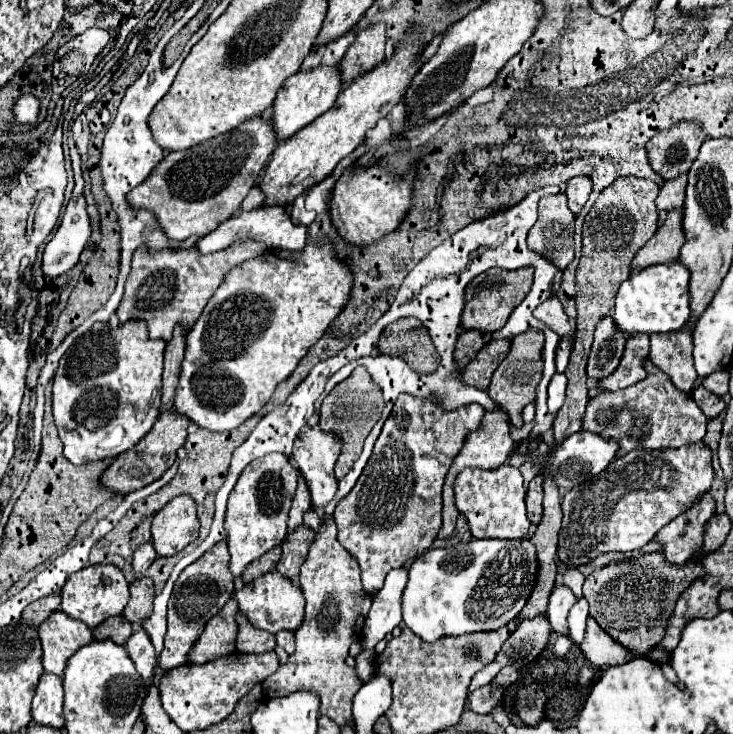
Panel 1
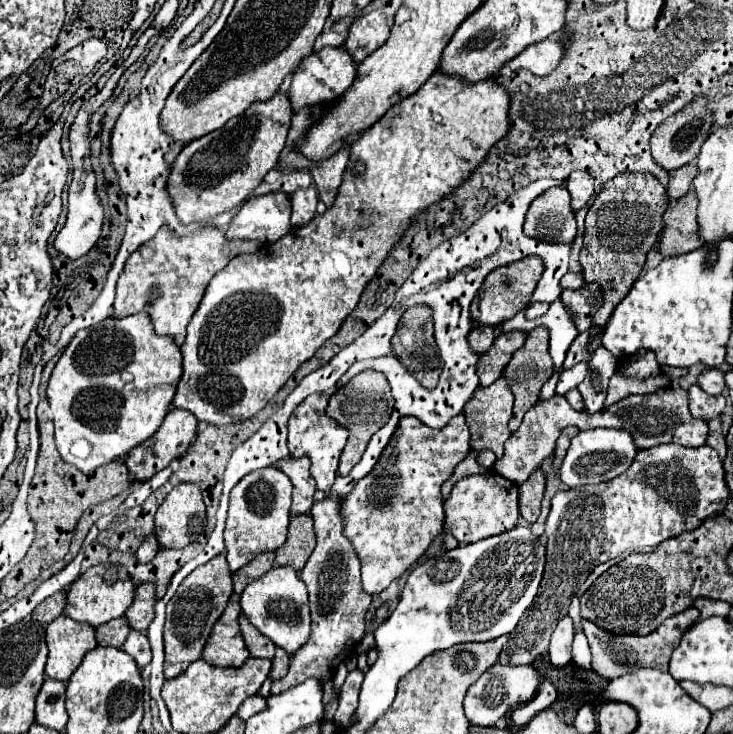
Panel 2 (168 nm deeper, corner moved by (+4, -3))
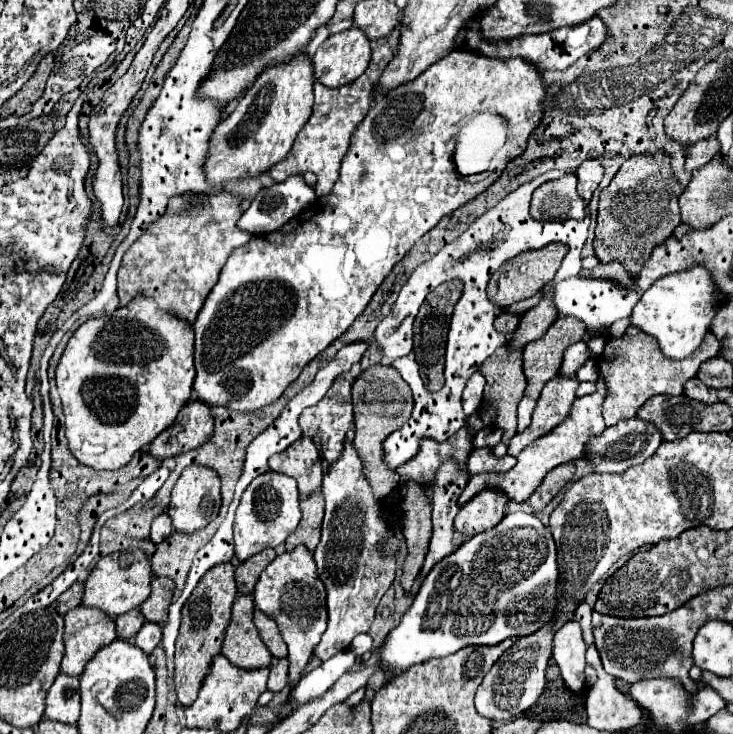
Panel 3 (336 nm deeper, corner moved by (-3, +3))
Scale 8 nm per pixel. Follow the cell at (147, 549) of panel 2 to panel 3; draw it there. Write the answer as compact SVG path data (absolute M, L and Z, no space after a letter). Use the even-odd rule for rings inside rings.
M160 512L154 522L152 522L152 532L150 532L150 540L152 542L162 542L164 538L168 538L172 534L172 520L166 512Z

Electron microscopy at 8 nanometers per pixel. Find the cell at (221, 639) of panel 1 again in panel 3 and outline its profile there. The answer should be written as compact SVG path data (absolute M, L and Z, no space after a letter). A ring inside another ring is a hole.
M238 596L232 606L232 622L226 630L222 654L238 668L254 670L266 668L272 662L272 654L260 640L258 628L252 622L254 596Z

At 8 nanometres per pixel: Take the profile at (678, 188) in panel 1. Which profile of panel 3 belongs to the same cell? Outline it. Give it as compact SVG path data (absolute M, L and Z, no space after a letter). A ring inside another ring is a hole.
M710 136L708 140L698 140L696 144L692 144L692 148L688 148L686 170L696 172L706 162L710 162L714 156L716 156L716 136Z

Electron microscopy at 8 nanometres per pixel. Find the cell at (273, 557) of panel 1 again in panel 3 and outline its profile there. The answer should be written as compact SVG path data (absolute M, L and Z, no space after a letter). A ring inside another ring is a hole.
M266 548L264 552L244 560L238 564L236 568L236 584L238 584L238 592L240 594L250 594L254 590L254 584L260 576L260 572L276 558L276 552L272 548Z

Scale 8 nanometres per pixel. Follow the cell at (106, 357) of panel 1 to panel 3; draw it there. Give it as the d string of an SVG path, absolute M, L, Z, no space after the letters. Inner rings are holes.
M140 294L134 300L130 300L126 306L116 308L110 316L90 318L82 326L78 326L78 330L68 340L64 354L60 356L60 362L58 362L58 368L56 368L56 382L58 382L58 392L60 392L60 398L62 398L62 408L64 408L64 416L66 416L66 420L64 420L66 438L68 438L72 454L78 458L78 462L82 462L84 466L90 466L94 470L118 470L124 464L128 464L136 452L144 450L162 430L172 426L178 412L190 400L192 382L194 382L194 330L192 330L190 324L186 324L186 320L172 316L172 312L160 310L152 298Z

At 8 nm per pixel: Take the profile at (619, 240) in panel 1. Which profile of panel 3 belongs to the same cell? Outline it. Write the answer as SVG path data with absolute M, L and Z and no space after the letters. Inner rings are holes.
M658 150L654 154L636 154L628 158L612 178L610 186L600 192L594 238L598 260L604 264L618 260L628 272L632 272L632 276L636 276L652 250L672 236L674 228L680 224L678 198L682 190L684 188L676 180L666 152Z

